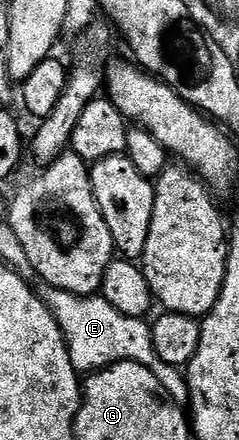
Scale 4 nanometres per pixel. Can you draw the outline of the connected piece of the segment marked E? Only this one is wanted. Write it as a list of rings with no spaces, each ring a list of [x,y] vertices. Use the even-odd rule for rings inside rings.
[[[47,284],[41,287],[38,290],[40,299],[54,316],[68,349],[70,364],[77,372],[104,370],[115,362],[142,364],[142,368],[150,368],[150,372],[154,372],[161,391],[177,407],[187,407],[188,383],[185,375],[177,367],[163,362],[158,352],[154,352],[152,327],[144,318],[122,316],[122,312],[118,312],[118,308],[102,296],[71,294]]]

